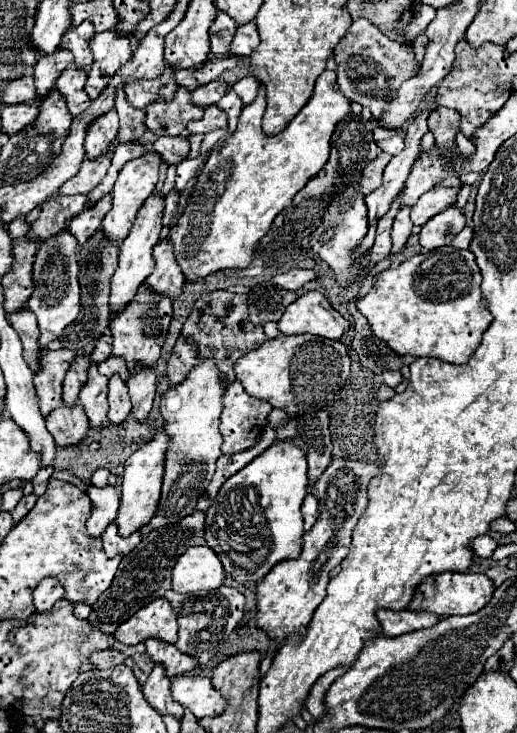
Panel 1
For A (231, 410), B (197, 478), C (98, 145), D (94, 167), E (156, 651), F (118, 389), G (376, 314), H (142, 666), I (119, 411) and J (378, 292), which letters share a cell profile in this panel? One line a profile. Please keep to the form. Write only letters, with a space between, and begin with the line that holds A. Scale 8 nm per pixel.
A
B
C
D
E
F I
G J
H

